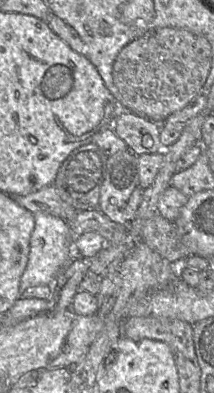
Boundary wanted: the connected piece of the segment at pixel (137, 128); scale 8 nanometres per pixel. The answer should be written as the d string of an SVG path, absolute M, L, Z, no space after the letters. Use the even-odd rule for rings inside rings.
M120 110L113 119L111 128L127 144L128 150L139 156L141 154L162 153L163 148L159 140L160 124L142 118L131 111ZM146 134L153 138L153 145L149 148L142 144L142 139Z

